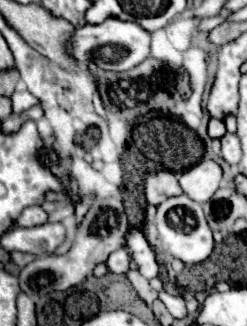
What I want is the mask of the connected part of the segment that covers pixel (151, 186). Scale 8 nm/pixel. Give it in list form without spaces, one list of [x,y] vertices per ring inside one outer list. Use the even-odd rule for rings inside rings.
[[[156,172],[156,174],[148,174],[146,176],[146,200],[148,204],[162,204],[164,200],[172,198],[172,196],[180,196],[182,188],[178,184],[178,178],[174,172]]]

